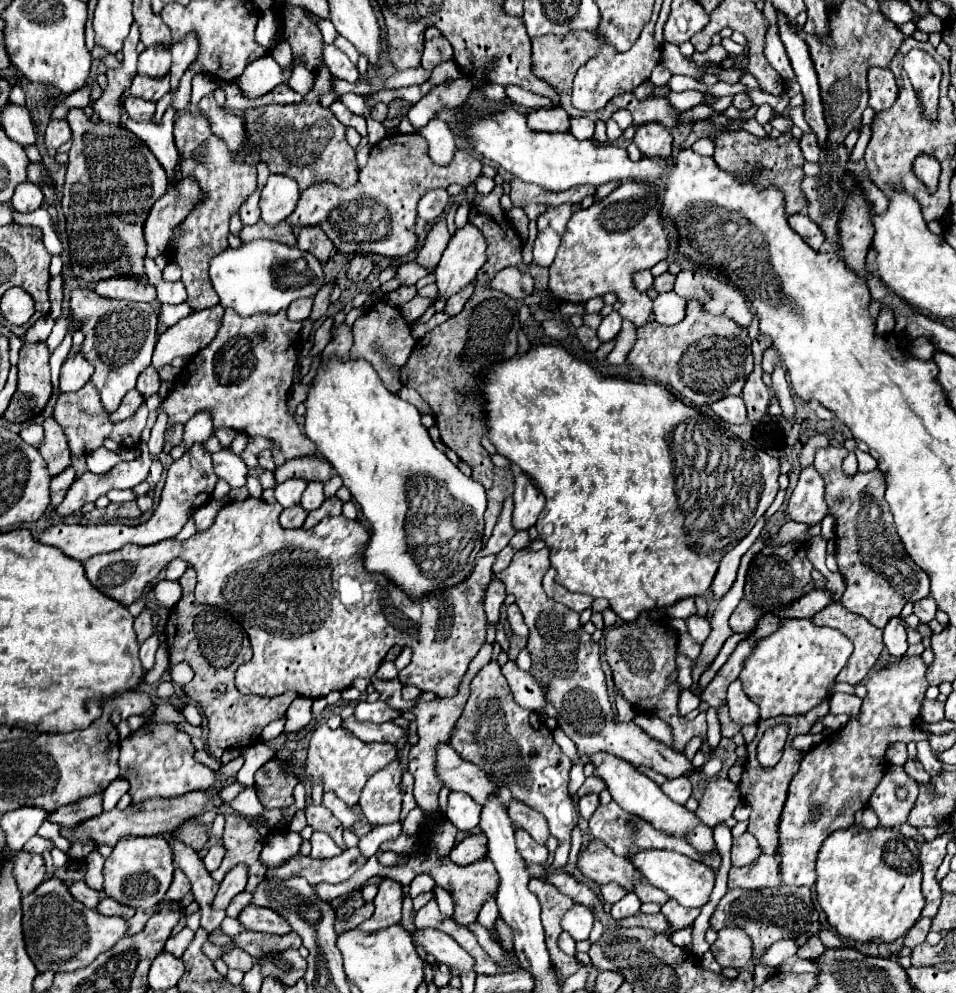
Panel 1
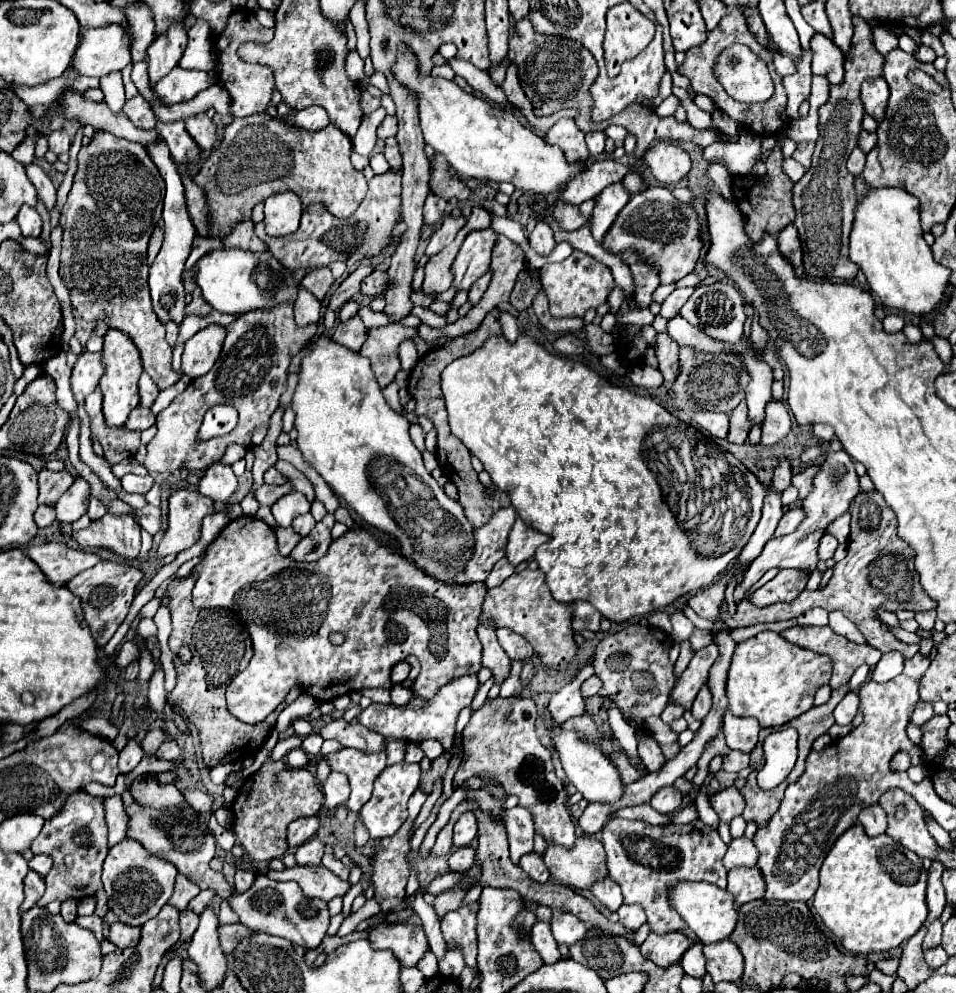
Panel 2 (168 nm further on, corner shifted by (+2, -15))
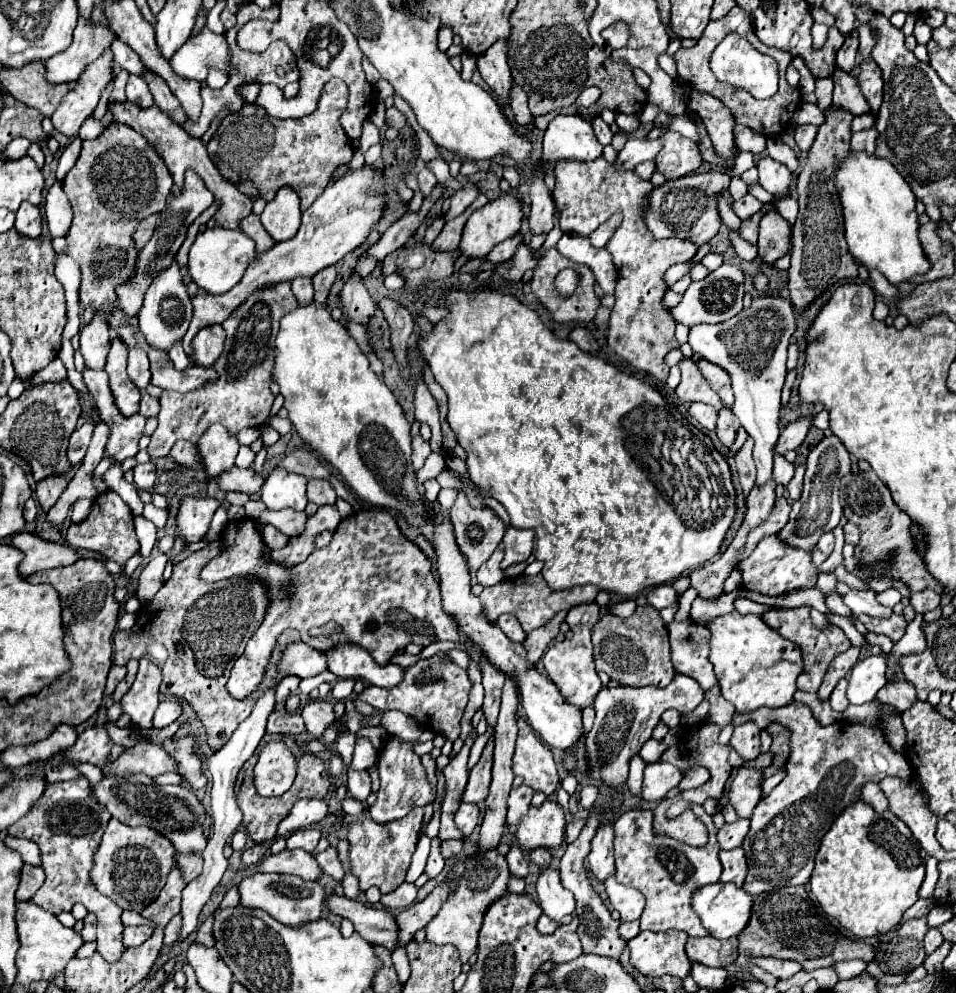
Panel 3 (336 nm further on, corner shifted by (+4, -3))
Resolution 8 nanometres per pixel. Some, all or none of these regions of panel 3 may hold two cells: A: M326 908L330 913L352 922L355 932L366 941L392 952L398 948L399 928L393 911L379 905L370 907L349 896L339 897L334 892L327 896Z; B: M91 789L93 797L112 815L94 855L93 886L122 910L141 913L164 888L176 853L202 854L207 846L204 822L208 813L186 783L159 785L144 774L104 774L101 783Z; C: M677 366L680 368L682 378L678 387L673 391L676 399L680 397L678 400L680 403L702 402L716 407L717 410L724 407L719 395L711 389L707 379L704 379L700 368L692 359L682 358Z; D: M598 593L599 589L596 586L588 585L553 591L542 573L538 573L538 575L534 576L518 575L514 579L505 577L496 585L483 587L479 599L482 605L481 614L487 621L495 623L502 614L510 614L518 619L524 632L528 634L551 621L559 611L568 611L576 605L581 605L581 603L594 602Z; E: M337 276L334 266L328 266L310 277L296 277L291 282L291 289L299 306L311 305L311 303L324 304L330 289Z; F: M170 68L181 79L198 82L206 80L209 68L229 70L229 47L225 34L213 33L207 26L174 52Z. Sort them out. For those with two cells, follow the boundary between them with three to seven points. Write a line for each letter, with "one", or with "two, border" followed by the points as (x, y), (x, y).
A: one
B: two, border (112, 818), (115, 817), (133, 827), (151, 827), (158, 831), (176, 852)
C: one
D: one
E: two, border (311, 277), (313, 299), (316, 302)
F: one

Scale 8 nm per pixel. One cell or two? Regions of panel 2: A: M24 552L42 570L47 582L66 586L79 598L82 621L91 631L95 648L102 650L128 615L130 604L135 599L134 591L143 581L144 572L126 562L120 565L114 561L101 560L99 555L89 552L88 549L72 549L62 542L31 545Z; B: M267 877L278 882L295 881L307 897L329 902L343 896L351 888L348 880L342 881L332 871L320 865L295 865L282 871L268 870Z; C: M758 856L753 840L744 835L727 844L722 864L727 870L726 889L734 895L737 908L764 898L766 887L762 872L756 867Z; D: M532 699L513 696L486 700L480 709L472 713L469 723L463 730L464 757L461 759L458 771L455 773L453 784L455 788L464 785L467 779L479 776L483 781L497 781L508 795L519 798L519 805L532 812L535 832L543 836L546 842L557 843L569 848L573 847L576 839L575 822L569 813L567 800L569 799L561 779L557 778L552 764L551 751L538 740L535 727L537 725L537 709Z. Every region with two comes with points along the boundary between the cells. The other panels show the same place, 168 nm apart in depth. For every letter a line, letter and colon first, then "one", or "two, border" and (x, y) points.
A: two, border (100, 560), (74, 575), (65, 585)
B: one
C: two, border (755, 866), (738, 866), (727, 871)
D: one

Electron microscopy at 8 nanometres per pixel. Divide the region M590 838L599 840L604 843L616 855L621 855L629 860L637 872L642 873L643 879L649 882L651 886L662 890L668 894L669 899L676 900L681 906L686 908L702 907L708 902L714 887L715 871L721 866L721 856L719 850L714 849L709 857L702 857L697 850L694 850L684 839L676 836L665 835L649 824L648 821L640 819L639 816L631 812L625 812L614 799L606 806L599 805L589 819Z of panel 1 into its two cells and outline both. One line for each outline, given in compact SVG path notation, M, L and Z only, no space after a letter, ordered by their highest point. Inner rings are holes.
M614 799L609 804L606 804L606 806L599 805L596 807L596 811L593 812L589 819L589 828L588 836L590 838L599 840L599 842L604 843L608 848L612 849L612 852L616 853L616 855L621 855L622 857L638 850L658 849L689 855L693 860L707 863L707 866L713 869L713 871L717 871L719 866L721 866L721 856L719 855L719 850L716 848L709 857L702 857L684 839L665 835L665 832L657 830L648 821L640 819L639 816L633 815L631 812L625 812L617 802L614 802Z
M638 850L625 856L637 872L642 873L643 879L651 886L668 894L669 899L676 900L686 908L702 907L708 902L714 887L715 871L703 861L693 860L685 854L669 850Z

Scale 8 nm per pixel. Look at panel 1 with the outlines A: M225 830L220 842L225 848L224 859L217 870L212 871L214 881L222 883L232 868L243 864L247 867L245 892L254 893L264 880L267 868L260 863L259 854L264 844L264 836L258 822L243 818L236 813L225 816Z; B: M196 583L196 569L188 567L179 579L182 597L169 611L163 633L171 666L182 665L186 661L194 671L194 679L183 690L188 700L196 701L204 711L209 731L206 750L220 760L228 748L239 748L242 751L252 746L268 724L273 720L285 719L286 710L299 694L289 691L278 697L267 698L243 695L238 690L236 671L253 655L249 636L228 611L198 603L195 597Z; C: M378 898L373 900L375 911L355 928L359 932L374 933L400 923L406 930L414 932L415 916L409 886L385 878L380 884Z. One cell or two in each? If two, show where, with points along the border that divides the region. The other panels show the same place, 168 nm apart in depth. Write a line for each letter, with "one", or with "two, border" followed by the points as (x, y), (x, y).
A: one
B: one
C: two, border (402, 886), (401, 889), (404, 894), (401, 902), (400, 922)

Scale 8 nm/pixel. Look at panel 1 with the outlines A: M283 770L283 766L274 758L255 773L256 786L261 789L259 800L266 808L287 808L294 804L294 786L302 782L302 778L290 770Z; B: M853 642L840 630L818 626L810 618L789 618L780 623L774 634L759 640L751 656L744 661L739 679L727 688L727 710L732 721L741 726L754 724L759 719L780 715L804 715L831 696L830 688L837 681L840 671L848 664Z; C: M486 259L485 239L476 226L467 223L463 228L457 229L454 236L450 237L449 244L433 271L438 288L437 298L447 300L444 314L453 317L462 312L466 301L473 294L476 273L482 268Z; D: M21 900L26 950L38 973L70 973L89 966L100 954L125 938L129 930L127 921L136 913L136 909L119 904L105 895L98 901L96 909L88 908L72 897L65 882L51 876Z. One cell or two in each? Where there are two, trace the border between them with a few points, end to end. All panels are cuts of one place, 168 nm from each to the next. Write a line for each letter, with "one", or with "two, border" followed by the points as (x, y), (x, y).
A: one
B: two, border (740, 679), (743, 691), (756, 705), (761, 718)
C: two, border (473, 282), (462, 287), (447, 300)
D: two, border (95, 910), (106, 915), (120, 915), (127, 920)

